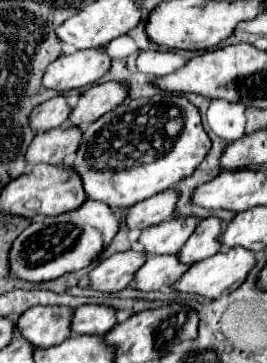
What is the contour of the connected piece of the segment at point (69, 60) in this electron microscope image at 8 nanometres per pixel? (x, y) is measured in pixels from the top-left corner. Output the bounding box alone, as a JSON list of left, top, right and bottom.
[44,47,112,91]

